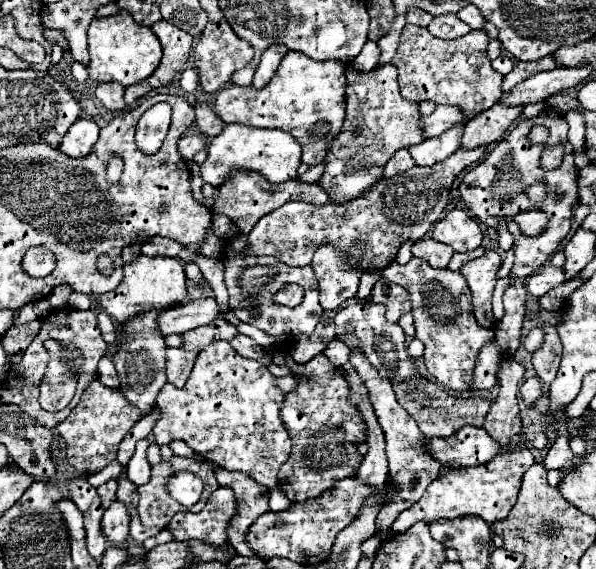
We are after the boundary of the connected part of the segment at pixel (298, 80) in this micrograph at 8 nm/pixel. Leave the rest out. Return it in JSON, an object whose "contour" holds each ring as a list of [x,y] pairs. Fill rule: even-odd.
{"contour":[[[288,51],[284,59],[278,65],[278,71],[274,77],[268,81],[266,87],[254,89],[252,85],[248,87],[238,87],[238,85],[226,85],[224,89],[218,91],[218,97],[214,101],[214,113],[224,121],[224,123],[240,123],[248,127],[260,127],[260,129],[282,129],[290,131],[296,141],[302,147],[302,163],[308,167],[316,167],[326,153],[328,143],[336,133],[340,133],[340,125],[344,123],[344,63],[340,61],[312,61],[310,57],[304,57],[302,53]]]}

